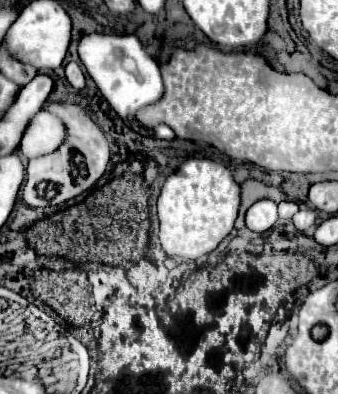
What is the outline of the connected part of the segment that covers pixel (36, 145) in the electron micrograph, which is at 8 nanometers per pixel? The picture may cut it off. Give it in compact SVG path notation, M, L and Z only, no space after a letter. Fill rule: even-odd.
M38 112L36 116L30 118L30 126L22 134L20 152L28 160L30 156L54 152L62 138L64 138L62 122L56 116L50 116L48 112Z

